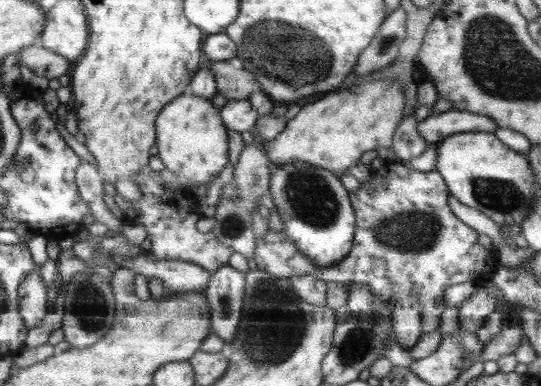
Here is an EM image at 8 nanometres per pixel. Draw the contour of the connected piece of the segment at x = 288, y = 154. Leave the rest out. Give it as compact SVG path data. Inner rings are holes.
M372 80L334 92L303 106L264 149L273 164L304 162L338 175L347 173L365 152L390 147L405 112L405 89L394 80Z

